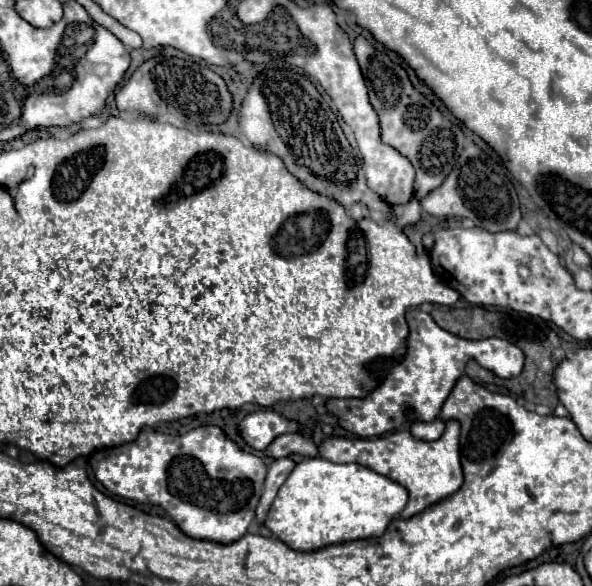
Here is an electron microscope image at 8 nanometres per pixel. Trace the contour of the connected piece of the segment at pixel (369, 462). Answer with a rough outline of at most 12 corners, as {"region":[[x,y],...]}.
{"region":[[460,422],[438,440],[408,430],[326,438],[318,454],[408,490],[408,520],[462,486]]}

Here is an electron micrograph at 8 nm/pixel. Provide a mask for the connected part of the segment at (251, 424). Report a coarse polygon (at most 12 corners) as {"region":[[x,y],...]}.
{"region":[[258,410],[240,422],[238,434],[254,450],[276,436],[296,432],[274,410]]}

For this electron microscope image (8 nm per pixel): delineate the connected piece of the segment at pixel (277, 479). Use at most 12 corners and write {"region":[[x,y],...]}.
{"region":[[278,458],[268,468],[264,494],[256,508],[258,524],[296,462]]}

